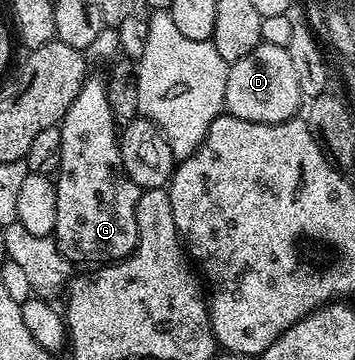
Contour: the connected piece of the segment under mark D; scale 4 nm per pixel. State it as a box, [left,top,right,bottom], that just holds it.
[225,42,303,124]

